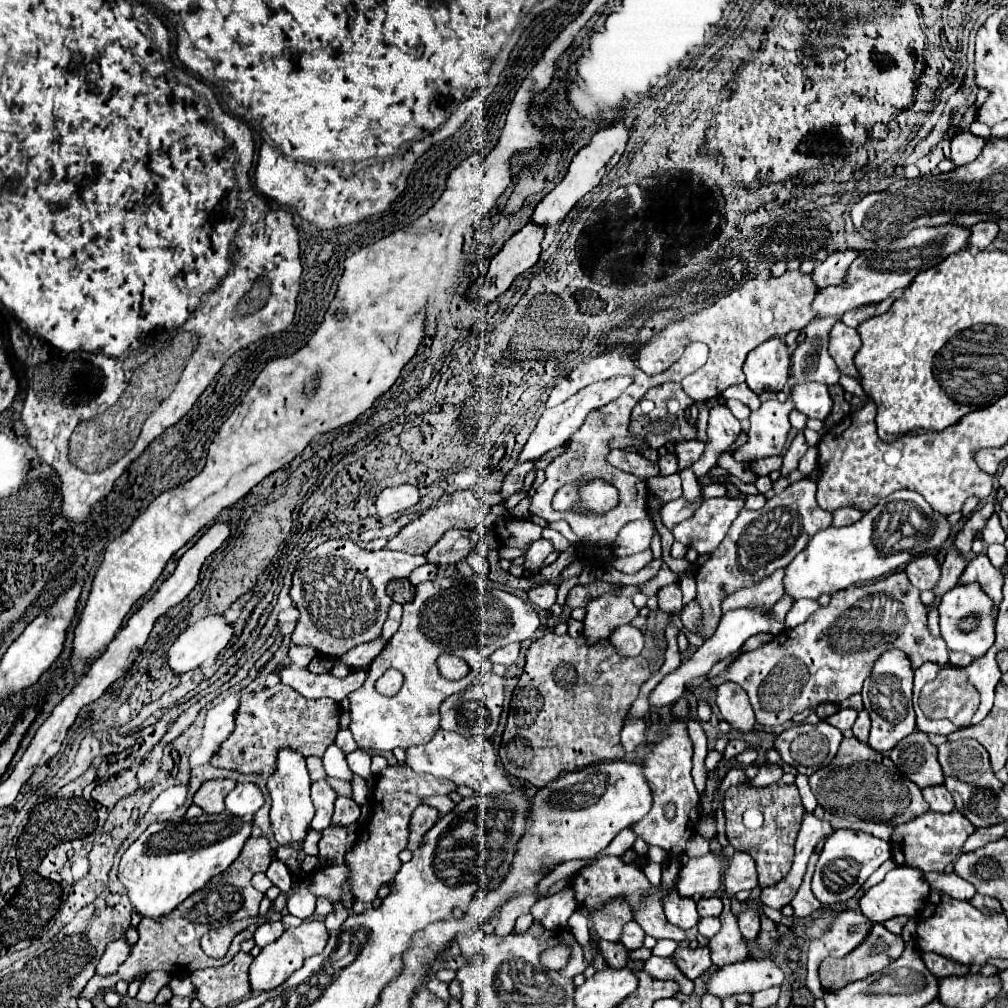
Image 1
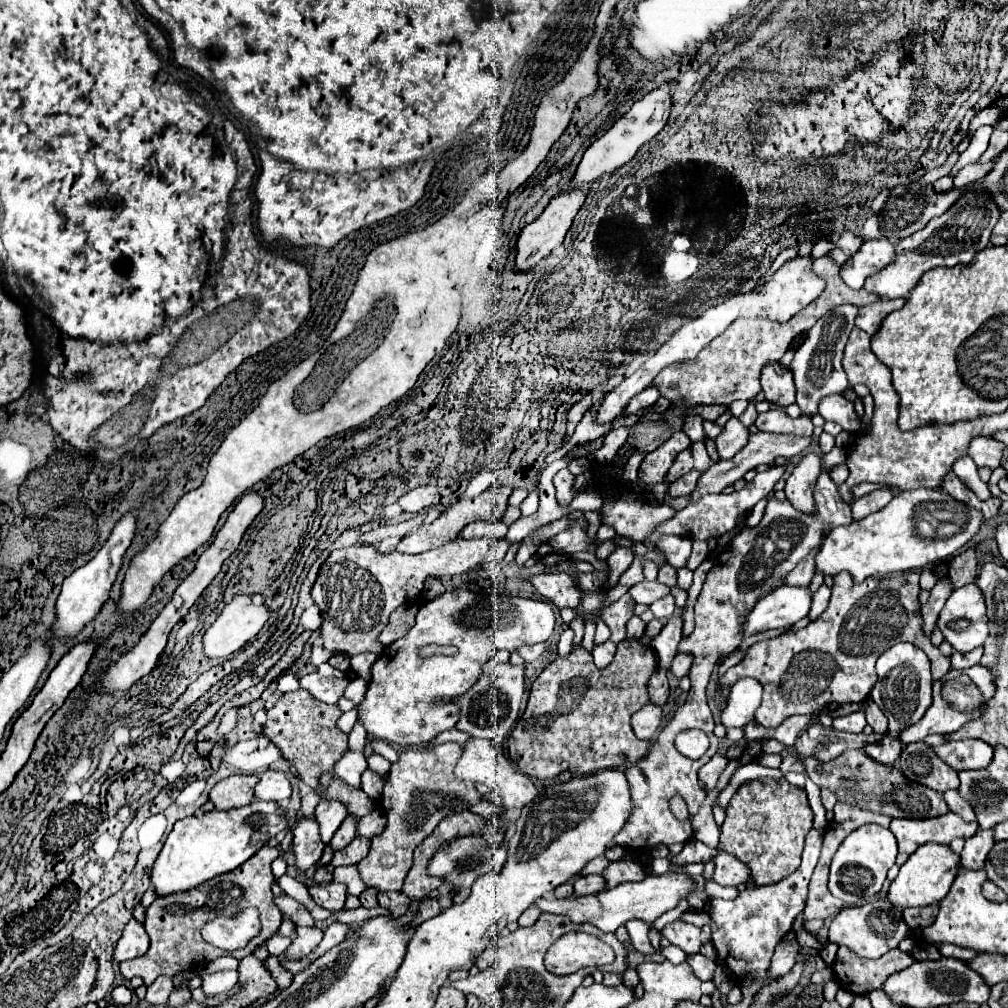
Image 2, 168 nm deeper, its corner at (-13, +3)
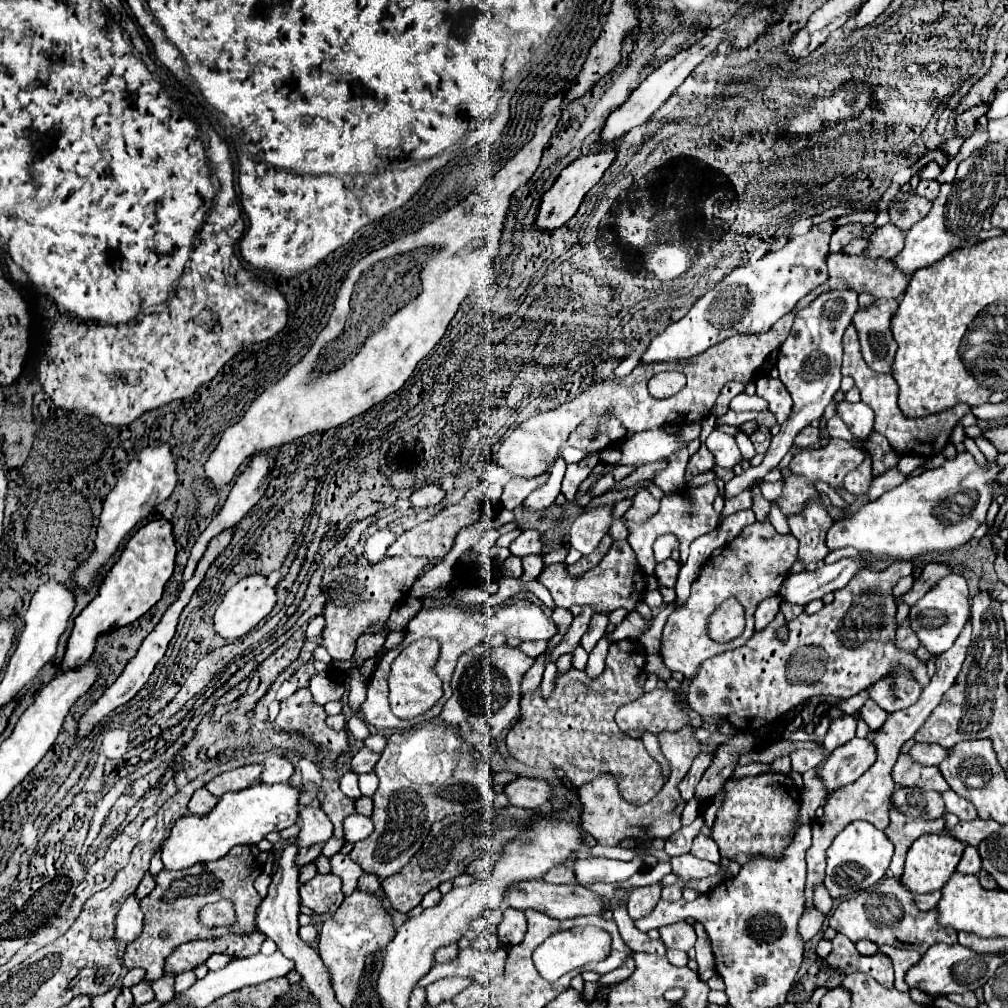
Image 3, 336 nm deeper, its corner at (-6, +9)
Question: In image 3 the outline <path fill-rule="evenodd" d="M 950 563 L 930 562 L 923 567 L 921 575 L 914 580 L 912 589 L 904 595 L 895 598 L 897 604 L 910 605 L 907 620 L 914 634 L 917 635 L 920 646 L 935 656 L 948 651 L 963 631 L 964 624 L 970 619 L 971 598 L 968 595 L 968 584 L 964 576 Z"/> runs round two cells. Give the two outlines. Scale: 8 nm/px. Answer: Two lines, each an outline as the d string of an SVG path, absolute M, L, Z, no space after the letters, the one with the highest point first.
M930 562L923 567L921 575L914 580L912 589L909 589L904 595L895 598L897 604L906 603L906 605L913 605L925 595L925 592L930 588L935 587L940 579L952 572L953 567L948 567L950 563Z
M956 570L945 575L935 587L930 588L917 603L910 606L907 620L920 646L935 656L948 651L963 631L964 624L970 619L971 598L964 576Z

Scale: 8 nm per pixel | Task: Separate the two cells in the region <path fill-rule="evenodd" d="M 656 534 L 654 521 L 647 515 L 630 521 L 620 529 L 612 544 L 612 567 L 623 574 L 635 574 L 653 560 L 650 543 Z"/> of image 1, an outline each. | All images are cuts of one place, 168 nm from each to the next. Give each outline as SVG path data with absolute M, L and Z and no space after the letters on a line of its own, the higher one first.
M649 515L626 523L612 544L614 557L626 557L650 549L654 534L656 528Z
M647 549L639 554L626 557L614 557L611 565L615 570L619 570L623 572L623 574L633 575L635 572L642 570L642 568L646 567L646 565L653 560L652 553L652 550Z

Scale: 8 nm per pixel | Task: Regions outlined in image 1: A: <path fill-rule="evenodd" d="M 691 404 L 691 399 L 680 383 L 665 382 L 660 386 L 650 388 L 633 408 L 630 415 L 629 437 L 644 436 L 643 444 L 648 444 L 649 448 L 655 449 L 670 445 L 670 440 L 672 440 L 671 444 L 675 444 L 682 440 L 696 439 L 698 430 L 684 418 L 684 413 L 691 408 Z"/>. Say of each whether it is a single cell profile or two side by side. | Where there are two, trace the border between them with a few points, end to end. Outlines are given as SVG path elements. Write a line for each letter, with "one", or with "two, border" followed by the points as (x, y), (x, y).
A: one

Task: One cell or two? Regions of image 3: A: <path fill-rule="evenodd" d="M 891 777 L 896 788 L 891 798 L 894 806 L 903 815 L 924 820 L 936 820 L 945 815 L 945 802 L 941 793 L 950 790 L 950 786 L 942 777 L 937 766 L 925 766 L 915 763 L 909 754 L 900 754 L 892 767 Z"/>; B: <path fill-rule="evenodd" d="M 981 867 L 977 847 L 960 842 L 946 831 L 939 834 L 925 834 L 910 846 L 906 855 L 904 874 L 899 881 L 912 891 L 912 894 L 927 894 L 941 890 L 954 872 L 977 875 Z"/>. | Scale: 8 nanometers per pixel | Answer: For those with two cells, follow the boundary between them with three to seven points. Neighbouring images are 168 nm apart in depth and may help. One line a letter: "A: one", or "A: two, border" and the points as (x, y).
A: two, border (897, 786), (916, 786), (925, 790), (936, 790), (940, 794)
B: two, border (967, 845), (957, 863), (956, 871)

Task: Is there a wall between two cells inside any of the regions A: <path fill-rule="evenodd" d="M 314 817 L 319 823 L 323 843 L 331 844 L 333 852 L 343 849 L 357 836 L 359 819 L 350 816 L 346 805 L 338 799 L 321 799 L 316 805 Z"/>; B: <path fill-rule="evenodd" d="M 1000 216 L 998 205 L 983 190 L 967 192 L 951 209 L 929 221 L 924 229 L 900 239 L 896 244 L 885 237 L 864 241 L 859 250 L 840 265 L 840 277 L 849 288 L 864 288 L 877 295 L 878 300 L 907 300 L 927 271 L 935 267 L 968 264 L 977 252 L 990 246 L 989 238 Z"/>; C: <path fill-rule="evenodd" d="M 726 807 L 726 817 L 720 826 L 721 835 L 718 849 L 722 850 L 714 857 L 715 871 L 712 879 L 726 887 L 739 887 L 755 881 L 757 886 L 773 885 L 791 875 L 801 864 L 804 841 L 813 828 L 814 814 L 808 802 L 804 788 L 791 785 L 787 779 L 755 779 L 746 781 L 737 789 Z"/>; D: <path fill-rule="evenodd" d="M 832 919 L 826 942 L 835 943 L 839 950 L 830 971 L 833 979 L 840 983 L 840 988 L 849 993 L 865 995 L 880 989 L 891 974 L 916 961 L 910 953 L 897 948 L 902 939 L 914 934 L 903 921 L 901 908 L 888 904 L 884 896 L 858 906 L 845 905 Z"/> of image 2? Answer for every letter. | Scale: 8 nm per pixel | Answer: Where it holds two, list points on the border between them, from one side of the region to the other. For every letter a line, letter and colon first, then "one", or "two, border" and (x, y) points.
A: two, border (348, 814), (332, 834), (330, 843)
B: two, border (894, 244), (894, 258), (890, 263), (871, 274), (863, 282), (863, 287)
C: two, border (722, 852), (731, 852), (745, 863), (750, 869), (752, 878)
D: two, border (839, 947), (846, 946), (860, 956), (868, 958), (877, 958), (891, 948), (896, 947)

